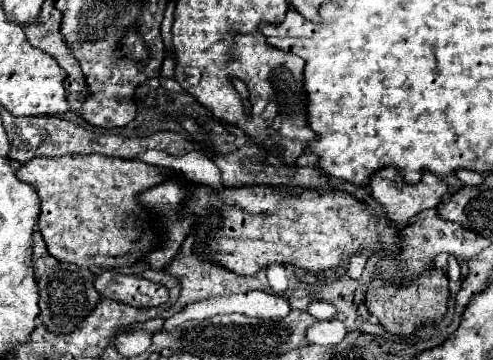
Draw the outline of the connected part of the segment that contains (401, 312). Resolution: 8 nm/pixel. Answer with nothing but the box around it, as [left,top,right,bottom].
[365,267,449,335]

